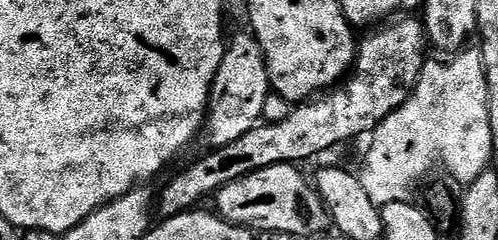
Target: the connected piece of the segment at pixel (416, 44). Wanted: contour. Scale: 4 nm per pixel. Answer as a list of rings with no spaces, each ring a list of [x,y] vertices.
[[[401,17],[388,25],[378,26],[374,31],[377,31],[374,35],[360,40],[355,66],[348,78],[344,80],[343,85],[328,93],[318,94],[304,103],[296,104],[290,110],[287,121],[252,127],[250,131],[243,133],[243,137],[239,137],[239,141],[231,141],[231,145],[206,150],[207,153],[202,159],[195,160],[190,167],[185,167],[179,172],[162,189],[161,195],[159,191],[155,199],[156,214],[162,220],[182,215],[200,208],[204,204],[201,203],[204,199],[212,200],[217,192],[222,191],[227,185],[231,185],[231,181],[239,181],[243,177],[247,177],[259,169],[267,169],[271,165],[283,165],[284,163],[301,165],[304,159],[313,159],[316,155],[321,155],[324,151],[329,151],[332,147],[347,142],[348,139],[357,139],[360,135],[365,137],[372,133],[389,114],[403,106],[411,97],[412,91],[419,81],[420,71],[427,60],[425,27],[420,18]]]

